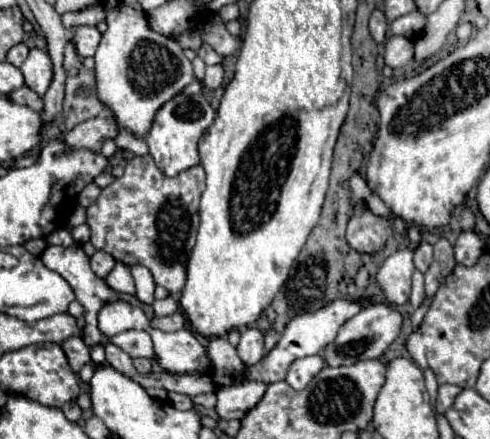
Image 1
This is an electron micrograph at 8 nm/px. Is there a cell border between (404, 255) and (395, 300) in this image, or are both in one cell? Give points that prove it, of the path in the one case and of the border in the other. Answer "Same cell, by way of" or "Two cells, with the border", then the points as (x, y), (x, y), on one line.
Same cell, by way of (386, 276)

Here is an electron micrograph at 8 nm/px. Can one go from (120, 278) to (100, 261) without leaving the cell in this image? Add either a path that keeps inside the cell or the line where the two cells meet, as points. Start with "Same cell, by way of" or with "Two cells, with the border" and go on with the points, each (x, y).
Two cells, with the border (105, 279), (108, 277), (108, 274), (112, 273), (112, 270), (114, 269), (114, 266), (117, 263)

